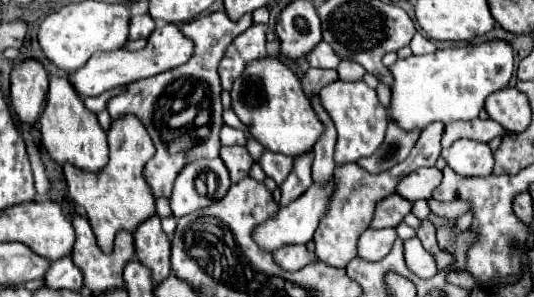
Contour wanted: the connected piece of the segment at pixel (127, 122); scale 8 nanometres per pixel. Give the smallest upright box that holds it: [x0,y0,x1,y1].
[63,115,155,251]

